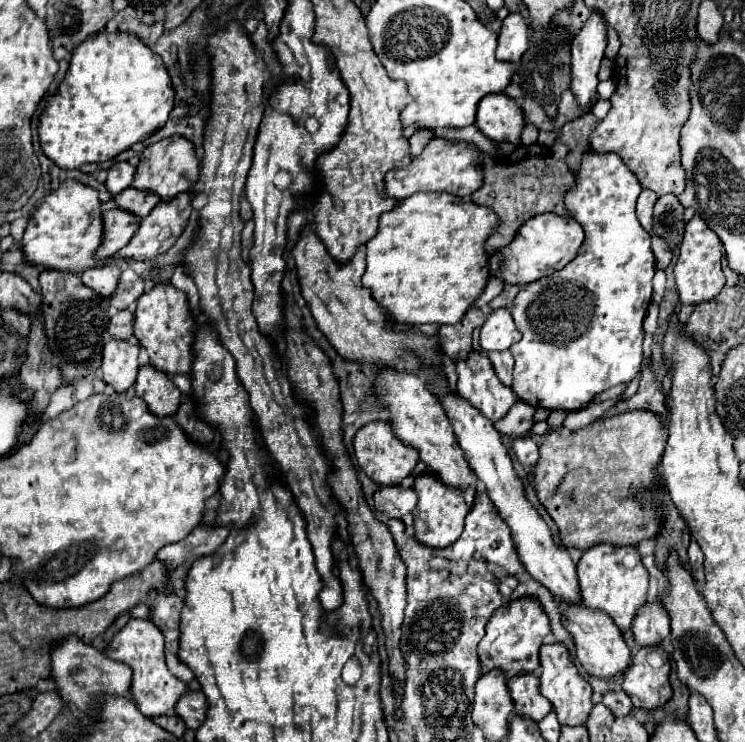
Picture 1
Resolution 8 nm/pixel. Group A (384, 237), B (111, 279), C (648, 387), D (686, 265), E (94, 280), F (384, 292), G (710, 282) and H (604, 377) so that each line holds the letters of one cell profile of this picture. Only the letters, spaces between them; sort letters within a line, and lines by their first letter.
A F
B E
C
D G
H

